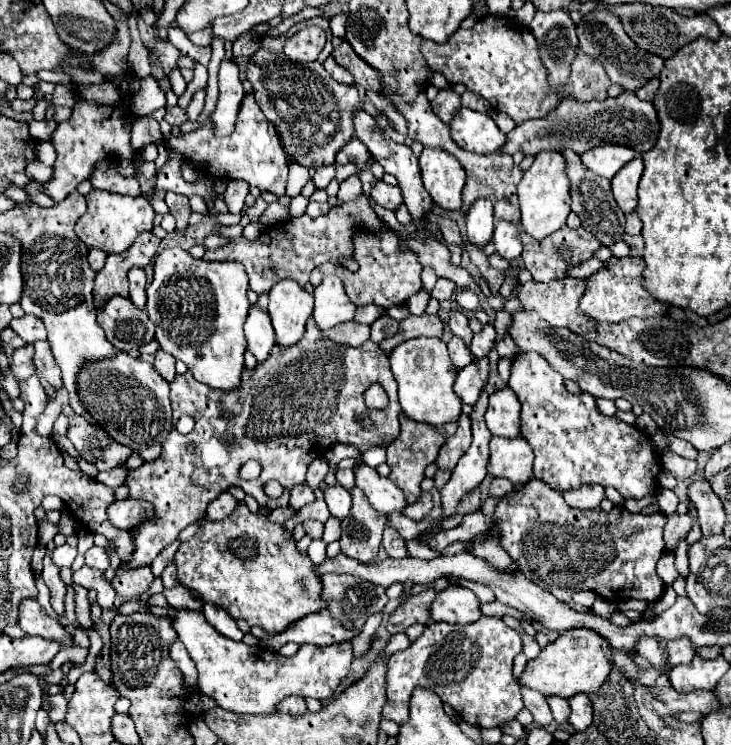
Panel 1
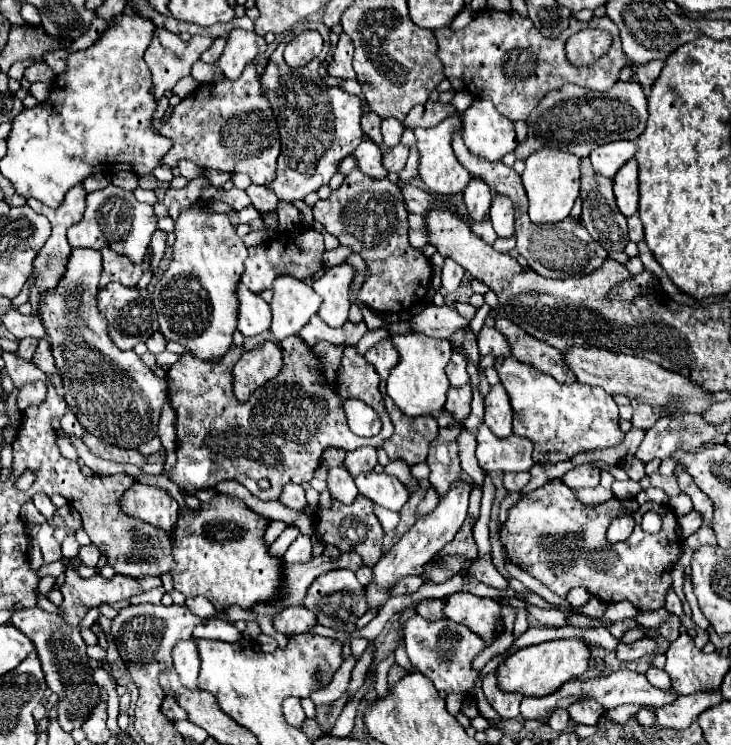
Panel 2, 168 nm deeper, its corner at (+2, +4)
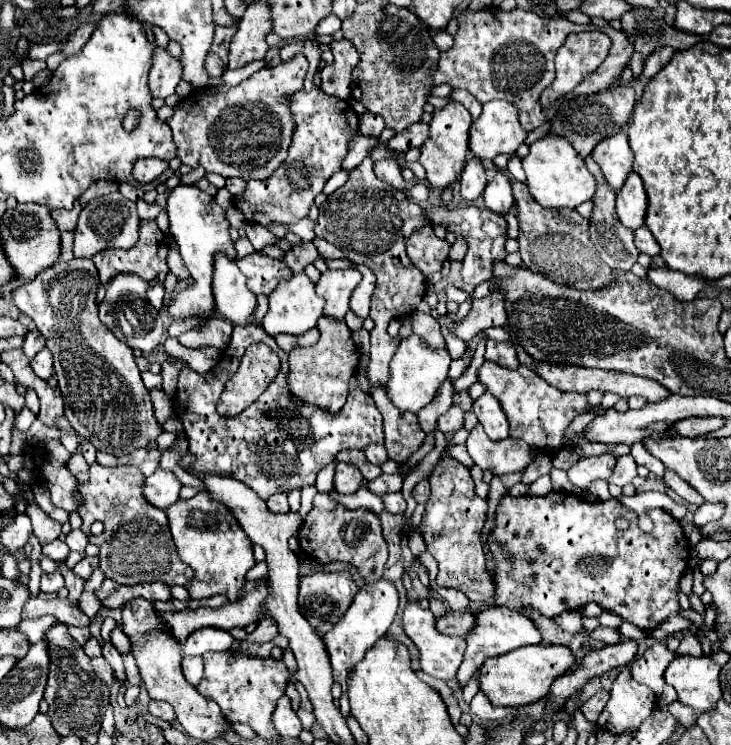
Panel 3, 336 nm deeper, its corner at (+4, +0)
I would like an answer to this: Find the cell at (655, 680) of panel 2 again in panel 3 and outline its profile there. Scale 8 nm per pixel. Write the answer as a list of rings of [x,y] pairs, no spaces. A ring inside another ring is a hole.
[[[674,701],[674,703],[670,703],[670,705],[668,705],[668,709],[670,709],[670,713],[672,713],[672,715],[674,715],[678,721],[682,721],[682,725],[684,725],[684,727],[694,725],[696,713],[694,713],[694,709],[692,709],[692,707],[682,705],[682,703]]]

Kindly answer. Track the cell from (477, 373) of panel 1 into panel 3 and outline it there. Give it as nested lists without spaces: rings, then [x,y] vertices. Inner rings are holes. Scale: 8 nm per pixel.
[[[452,405],[444,415],[438,419],[438,429],[442,433],[456,433],[464,425],[464,409],[458,405]]]

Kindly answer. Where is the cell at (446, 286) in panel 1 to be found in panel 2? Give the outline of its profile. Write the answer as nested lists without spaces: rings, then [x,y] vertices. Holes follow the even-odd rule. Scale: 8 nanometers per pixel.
[[[448,257],[444,261],[444,269],[442,269],[442,289],[446,289],[446,291],[458,289],[462,277],[464,277],[464,269],[454,259]]]

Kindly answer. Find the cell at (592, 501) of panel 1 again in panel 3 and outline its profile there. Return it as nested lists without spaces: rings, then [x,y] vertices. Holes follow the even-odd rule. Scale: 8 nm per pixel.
[[[612,455],[582,457],[576,465],[568,469],[568,479],[578,489],[588,489],[594,481],[608,481],[614,465],[616,465],[616,459]]]

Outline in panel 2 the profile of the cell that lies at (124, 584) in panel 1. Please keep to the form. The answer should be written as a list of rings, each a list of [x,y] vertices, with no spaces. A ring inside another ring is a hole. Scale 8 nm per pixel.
[[[66,569],[66,581],[60,585],[60,591],[64,595],[64,601],[58,605],[58,609],[62,611],[60,617],[64,617],[70,625],[78,627],[80,621],[84,619],[84,615],[92,609],[92,607],[100,607],[102,603],[108,603],[108,605],[114,605],[118,601],[126,601],[130,599],[132,595],[138,595],[138,593],[144,593],[144,591],[150,591],[154,587],[160,587],[162,581],[160,577],[142,577],[142,579],[130,579],[126,575],[114,575],[112,579],[106,579],[102,575],[94,575],[94,577],[80,577],[74,569]]]

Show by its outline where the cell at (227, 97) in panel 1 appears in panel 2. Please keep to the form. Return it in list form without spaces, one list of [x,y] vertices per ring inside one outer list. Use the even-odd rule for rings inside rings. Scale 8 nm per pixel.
[[[234,29],[228,35],[228,45],[226,45],[226,49],[218,61],[222,71],[224,71],[224,77],[238,79],[240,73],[244,71],[244,65],[254,61],[264,51],[266,51],[264,37],[256,35],[254,31]]]

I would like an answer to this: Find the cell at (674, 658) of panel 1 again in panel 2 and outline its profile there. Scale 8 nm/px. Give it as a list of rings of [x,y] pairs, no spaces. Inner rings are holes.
[[[644,637],[644,639],[638,639],[634,643],[618,643],[616,657],[620,661],[636,661],[644,655],[654,653],[654,649],[656,649],[656,641],[650,637]]]

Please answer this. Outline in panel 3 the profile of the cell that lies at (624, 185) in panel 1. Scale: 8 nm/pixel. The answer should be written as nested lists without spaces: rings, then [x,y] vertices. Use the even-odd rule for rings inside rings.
[[[630,173],[626,183],[622,185],[622,189],[618,191],[618,199],[616,199],[616,213],[618,219],[622,221],[624,227],[628,229],[638,229],[640,225],[644,225],[644,215],[646,215],[646,191],[642,185],[642,179],[638,173]]]

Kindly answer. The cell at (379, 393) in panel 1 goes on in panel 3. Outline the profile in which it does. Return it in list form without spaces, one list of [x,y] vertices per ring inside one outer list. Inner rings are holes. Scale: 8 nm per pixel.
[[[370,385],[370,397],[384,417],[384,447],[388,451],[388,459],[396,463],[408,461],[410,455],[420,449],[426,437],[418,425],[416,415],[396,411],[396,407],[392,407],[390,399],[386,397],[384,387],[380,385]]]

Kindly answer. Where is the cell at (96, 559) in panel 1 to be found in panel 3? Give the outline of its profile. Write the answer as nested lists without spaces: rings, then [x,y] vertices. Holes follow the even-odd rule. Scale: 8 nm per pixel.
[[[84,557],[76,567],[74,567],[74,573],[80,575],[82,579],[90,579],[92,571],[98,567],[98,557]]]

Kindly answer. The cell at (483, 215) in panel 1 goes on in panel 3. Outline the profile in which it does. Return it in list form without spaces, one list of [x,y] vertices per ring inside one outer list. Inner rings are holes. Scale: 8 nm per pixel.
[[[470,159],[460,177],[462,199],[468,199],[468,201],[478,199],[484,193],[486,185],[488,185],[488,175],[486,175],[484,163],[480,159]]]

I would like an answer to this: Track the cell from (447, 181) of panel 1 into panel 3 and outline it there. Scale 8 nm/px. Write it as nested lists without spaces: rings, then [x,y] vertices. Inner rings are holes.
[[[450,101],[444,109],[434,111],[432,121],[430,121],[430,137],[428,141],[424,141],[424,145],[420,147],[422,155],[418,159],[418,163],[426,169],[426,181],[434,187],[434,189],[446,189],[450,187],[454,181],[460,179],[462,169],[466,165],[466,153],[468,153],[468,129],[470,129],[472,117],[468,113],[468,109],[456,101]]]

